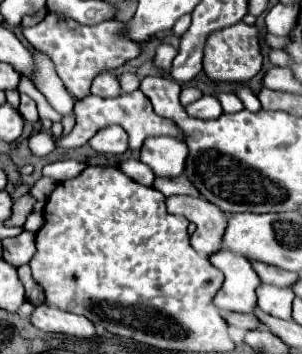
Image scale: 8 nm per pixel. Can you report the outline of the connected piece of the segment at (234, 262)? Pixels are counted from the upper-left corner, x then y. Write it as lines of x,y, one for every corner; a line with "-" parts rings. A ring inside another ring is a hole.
219,251
211,255
209,261
225,275
225,283
215,295
215,305
221,311
253,313
257,307
255,291
261,281
251,263
243,255
235,255
233,251

